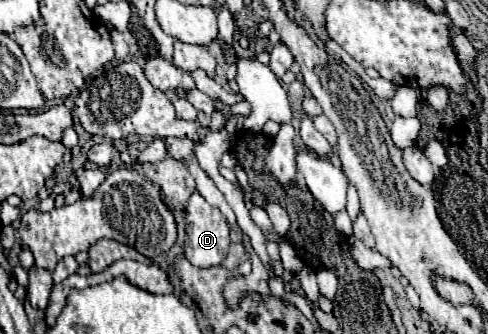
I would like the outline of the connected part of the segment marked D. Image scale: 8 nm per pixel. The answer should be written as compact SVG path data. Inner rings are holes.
M195 192L191 198L189 198L189 204L187 204L187 226L185 226L185 232L187 232L187 240L185 240L185 256L187 260L195 266L195 268L211 268L211 266L219 266L227 254L229 254L229 224L225 220L225 216L219 212L219 208L211 206L205 202L205 198Z

